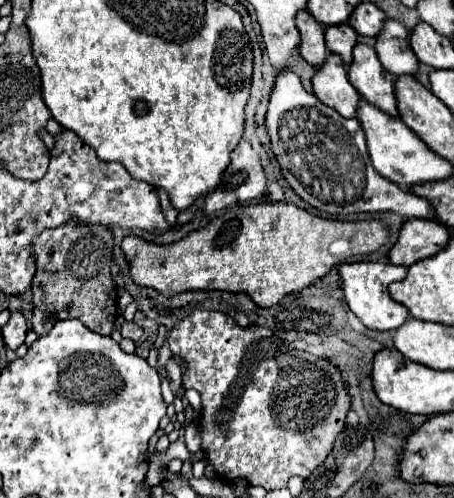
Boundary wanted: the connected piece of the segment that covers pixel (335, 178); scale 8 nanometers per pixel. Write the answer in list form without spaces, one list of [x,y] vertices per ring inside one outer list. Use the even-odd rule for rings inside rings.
[[[288,67],[278,71],[274,79],[274,89],[268,101],[266,111],[266,131],[270,135],[270,147],[272,153],[280,165],[280,171],[286,179],[286,183],[294,189],[298,197],[302,197],[308,205],[326,211],[330,215],[348,215],[348,213],[398,213],[406,219],[410,217],[432,217],[432,207],[422,197],[402,189],[400,185],[388,181],[386,177],[378,175],[370,163],[368,149],[366,149],[366,137],[360,127],[360,123],[352,117],[346,119],[338,111],[330,109],[328,105],[320,103],[314,93],[308,93],[300,77],[290,71]]]

